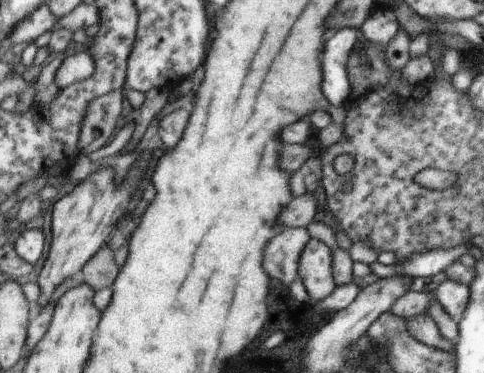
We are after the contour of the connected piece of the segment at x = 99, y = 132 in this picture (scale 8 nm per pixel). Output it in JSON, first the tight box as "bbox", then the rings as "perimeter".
{"bbox":[78,90,124,156],"perimeter":[[[119,90],[96,97],[88,103],[78,139],[80,156],[88,156],[107,145],[118,123],[122,123],[124,98],[124,91]]]}

